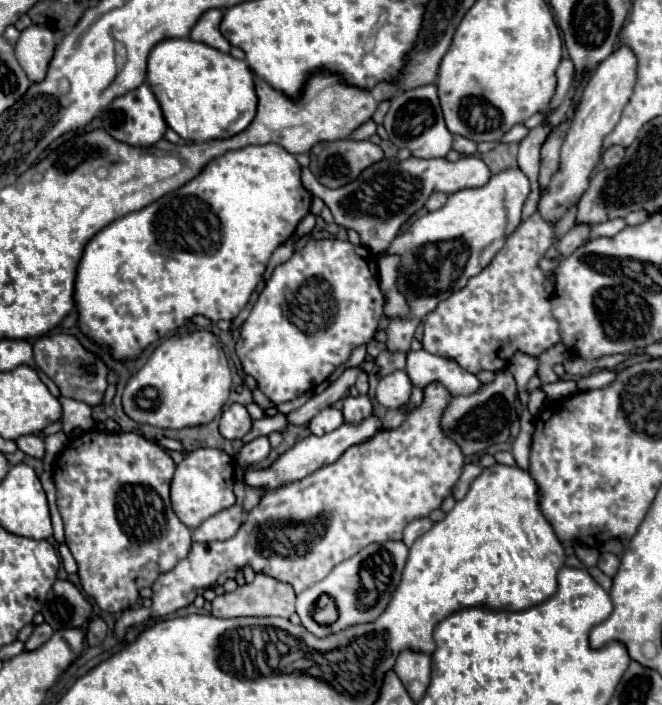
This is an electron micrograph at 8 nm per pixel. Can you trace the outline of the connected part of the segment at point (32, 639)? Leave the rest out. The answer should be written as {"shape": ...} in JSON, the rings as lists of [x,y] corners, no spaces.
{"shape":[[[43,622],[43,624],[35,626],[33,634],[31,634],[31,636],[29,636],[29,640],[25,642],[27,650],[35,650],[35,648],[37,648],[37,646],[41,646],[45,640],[49,640],[49,638],[51,638],[51,634],[53,634],[53,628],[51,628],[47,622]]]}

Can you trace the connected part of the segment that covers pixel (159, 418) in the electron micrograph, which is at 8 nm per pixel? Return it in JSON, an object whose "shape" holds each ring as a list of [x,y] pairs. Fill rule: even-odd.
{"shape":[[[209,330],[177,332],[159,344],[147,364],[127,382],[123,410],[139,424],[159,428],[189,428],[211,422],[221,414],[231,392],[231,368],[219,340]]]}

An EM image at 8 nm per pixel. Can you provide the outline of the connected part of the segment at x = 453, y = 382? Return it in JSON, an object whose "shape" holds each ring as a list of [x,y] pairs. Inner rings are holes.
{"shape":[[[423,348],[407,352],[405,370],[415,386],[423,388],[433,380],[439,380],[453,396],[469,396],[483,386],[475,374],[463,370],[457,362],[433,356]]]}

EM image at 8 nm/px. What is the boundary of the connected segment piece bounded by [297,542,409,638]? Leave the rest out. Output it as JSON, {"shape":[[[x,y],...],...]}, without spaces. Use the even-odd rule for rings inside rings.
{"shape":[[[403,542],[369,544],[359,554],[355,554],[353,558],[335,566],[327,578],[323,578],[313,588],[309,588],[297,596],[297,614],[301,618],[303,628],[307,628],[313,636],[327,638],[327,636],[331,636],[343,628],[377,620],[387,610],[387,604],[391,602],[391,596],[395,594],[395,588],[399,586],[403,568],[407,564],[407,552],[409,550]],[[321,594],[331,596],[335,606],[337,606],[337,612],[339,612],[339,620],[331,626],[319,626],[313,620],[313,608],[315,608],[317,598]]]}

